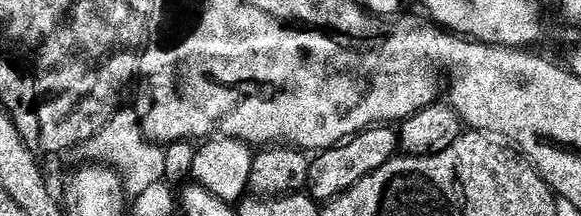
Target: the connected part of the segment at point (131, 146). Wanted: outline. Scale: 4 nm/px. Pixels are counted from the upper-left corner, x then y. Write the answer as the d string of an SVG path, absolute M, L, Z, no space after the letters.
M119 108L113 119L106 123L101 133L96 134L78 149L90 163L118 167L122 176L123 187L129 196L135 197L154 185L163 181L166 176L165 148L147 138L143 133L142 123L135 108Z

